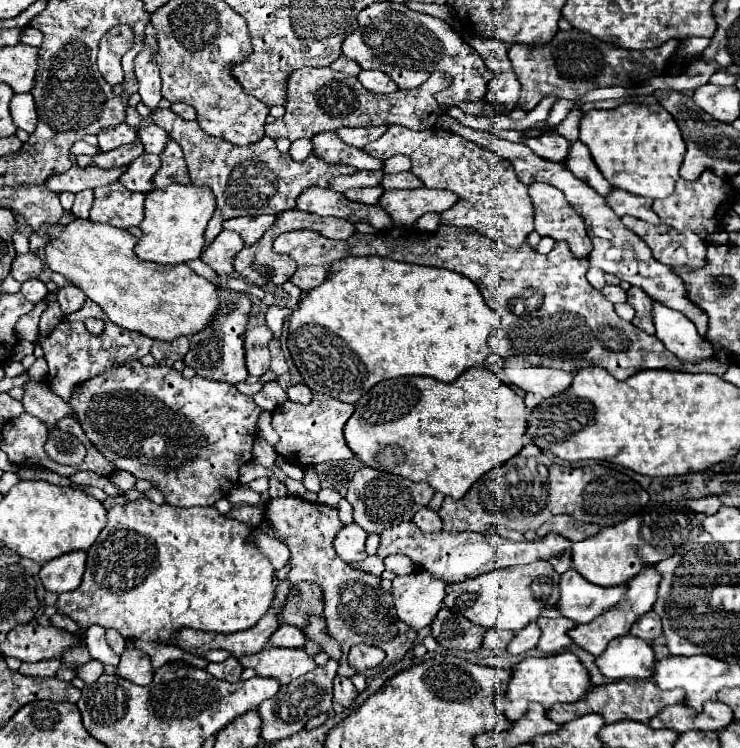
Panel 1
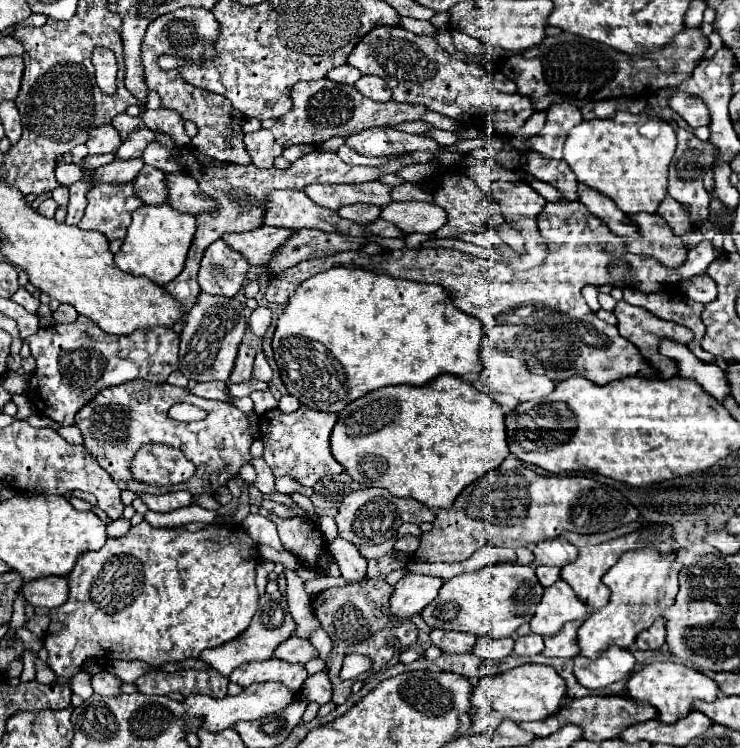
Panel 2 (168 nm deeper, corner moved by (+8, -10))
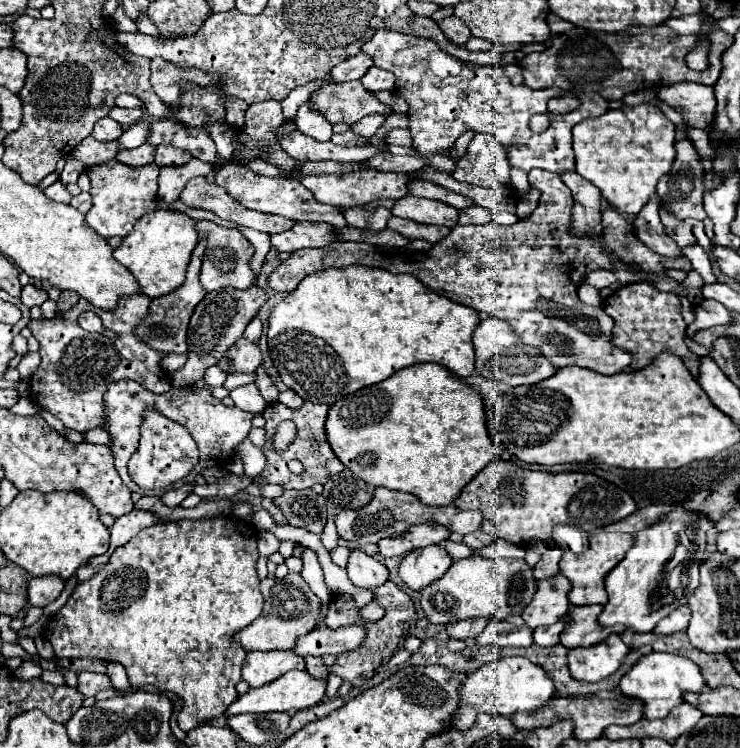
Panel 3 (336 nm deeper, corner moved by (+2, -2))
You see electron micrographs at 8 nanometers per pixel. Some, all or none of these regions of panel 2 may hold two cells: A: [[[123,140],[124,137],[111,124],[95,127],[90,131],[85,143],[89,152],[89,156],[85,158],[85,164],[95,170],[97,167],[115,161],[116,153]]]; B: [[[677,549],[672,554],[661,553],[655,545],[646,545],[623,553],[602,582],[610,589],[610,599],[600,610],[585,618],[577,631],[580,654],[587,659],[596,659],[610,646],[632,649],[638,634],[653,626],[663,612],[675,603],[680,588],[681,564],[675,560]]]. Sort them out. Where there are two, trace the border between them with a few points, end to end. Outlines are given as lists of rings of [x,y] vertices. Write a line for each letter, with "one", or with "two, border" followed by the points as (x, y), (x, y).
A: two, border (116, 151), (102, 153), (89, 154)
B: one

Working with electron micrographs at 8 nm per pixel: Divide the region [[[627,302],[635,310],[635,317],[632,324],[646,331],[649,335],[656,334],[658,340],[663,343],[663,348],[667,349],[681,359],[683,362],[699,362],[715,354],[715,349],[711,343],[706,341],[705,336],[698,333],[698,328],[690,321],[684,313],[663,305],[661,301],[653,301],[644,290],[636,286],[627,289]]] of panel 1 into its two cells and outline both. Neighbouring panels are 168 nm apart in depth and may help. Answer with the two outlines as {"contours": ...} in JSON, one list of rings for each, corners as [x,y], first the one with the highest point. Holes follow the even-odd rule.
{"contours":[[[[636,286],[627,289],[627,302],[635,310],[632,324],[646,331],[649,335],[655,334],[655,326],[652,318],[653,300],[644,290]]],[[[653,301],[652,318],[655,326],[655,334],[658,340],[667,349],[683,362],[699,362],[715,354],[711,343],[706,341],[705,336],[698,333],[698,328],[684,313],[663,305],[661,301]]]]}

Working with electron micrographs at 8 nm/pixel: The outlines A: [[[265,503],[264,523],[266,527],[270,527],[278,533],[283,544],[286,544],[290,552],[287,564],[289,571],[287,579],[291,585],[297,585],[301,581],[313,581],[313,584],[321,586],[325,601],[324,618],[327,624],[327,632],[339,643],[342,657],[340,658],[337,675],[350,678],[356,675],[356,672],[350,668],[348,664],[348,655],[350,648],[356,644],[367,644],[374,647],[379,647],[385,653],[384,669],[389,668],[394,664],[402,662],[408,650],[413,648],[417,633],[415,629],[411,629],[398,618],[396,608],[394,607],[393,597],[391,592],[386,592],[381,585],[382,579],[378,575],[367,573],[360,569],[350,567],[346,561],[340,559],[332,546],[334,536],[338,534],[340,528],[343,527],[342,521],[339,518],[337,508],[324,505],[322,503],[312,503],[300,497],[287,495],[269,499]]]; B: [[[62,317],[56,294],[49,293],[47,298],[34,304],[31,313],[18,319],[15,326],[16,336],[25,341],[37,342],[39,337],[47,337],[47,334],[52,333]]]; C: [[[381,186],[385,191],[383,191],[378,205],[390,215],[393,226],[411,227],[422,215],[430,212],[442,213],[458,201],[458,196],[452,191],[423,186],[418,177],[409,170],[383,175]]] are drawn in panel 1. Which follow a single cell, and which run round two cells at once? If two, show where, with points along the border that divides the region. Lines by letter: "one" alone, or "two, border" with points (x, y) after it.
A: one
B: two, border (47, 298), (48, 304), (39, 316), (37, 328), (39, 336)
C: two, border (423, 186), (413, 189), (395, 188), (385, 190)

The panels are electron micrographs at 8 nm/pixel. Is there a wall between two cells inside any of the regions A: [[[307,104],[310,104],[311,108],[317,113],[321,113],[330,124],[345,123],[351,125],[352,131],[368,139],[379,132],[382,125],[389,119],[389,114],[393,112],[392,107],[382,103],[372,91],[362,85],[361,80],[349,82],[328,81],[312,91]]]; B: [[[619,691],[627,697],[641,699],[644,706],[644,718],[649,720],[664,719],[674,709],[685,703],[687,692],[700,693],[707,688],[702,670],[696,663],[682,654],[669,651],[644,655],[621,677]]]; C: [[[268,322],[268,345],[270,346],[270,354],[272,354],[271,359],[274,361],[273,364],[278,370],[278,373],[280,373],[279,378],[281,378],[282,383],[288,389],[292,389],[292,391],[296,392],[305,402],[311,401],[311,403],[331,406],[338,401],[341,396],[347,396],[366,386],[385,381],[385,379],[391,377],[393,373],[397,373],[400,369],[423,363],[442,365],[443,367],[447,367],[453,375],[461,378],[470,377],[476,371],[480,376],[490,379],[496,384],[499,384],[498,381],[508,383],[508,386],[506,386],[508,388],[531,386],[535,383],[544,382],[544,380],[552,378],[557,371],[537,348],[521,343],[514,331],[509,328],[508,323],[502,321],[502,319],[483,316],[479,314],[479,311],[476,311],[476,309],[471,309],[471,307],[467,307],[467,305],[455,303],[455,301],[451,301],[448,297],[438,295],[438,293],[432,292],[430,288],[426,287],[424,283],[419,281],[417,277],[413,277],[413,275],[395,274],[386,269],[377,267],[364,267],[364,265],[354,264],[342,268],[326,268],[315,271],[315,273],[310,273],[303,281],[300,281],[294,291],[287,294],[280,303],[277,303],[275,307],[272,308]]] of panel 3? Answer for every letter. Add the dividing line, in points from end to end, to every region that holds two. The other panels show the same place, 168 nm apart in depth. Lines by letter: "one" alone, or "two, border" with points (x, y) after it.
A: two, border (388, 114), (371, 112), (351, 125)
B: one
C: two, border (483, 316), (472, 333), (475, 370)

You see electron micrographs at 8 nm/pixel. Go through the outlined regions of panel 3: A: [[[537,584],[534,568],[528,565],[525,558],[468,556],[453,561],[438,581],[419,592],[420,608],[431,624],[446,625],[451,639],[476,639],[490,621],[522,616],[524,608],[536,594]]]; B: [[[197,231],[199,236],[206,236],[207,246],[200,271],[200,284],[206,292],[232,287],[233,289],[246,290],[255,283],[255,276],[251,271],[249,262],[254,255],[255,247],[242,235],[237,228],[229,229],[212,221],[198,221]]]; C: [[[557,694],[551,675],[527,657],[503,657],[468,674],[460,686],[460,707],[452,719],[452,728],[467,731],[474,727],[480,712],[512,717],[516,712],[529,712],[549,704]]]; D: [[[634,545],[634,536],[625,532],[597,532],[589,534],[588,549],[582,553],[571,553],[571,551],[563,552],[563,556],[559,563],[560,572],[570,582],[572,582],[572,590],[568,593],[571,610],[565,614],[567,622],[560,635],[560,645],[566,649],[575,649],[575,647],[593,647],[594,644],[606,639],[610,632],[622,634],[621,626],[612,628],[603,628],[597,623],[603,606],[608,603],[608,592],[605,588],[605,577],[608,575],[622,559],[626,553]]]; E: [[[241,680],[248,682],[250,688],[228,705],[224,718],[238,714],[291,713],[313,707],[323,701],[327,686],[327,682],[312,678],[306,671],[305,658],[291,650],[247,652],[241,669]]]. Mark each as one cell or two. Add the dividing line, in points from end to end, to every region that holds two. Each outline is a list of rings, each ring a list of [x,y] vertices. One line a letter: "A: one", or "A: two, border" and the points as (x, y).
A: two, border (489, 621), (484, 617), (466, 618), (452, 621), (447, 626)
B: one
C: one
D: two, border (571, 606), (591, 604), (600, 604), (602, 606)
E: two, border (305, 670), (290, 669), (269, 682), (250, 688)

